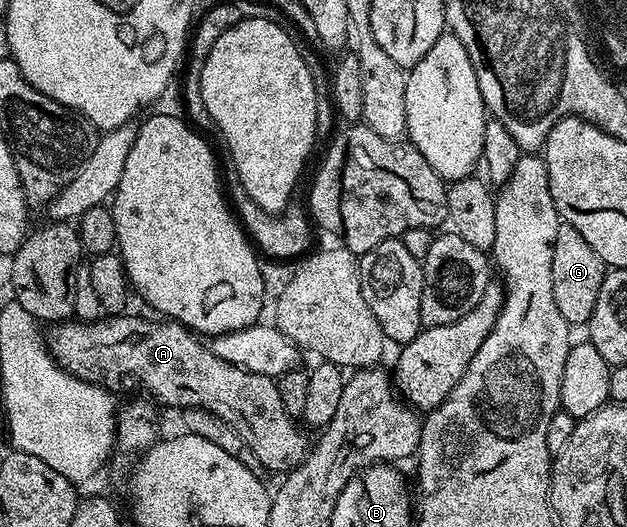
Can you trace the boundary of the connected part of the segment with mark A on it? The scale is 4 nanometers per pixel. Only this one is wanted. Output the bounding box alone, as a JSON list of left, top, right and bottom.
[46,314,310,474]

